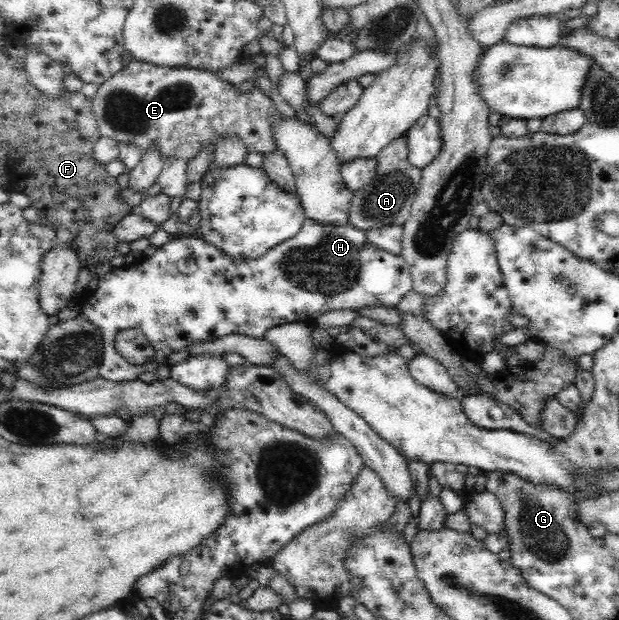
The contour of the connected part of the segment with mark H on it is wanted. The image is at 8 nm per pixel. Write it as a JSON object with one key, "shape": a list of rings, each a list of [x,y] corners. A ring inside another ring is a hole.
{"shape":[[[306,218],[300,231],[294,237],[286,239],[282,243],[272,247],[266,251],[264,255],[256,257],[256,259],[238,259],[235,261],[231,255],[223,253],[217,247],[208,243],[204,238],[182,237],[175,240],[168,241],[161,245],[152,255],[140,257],[136,262],[125,265],[121,268],[115,268],[113,272],[103,275],[99,278],[97,287],[94,291],[90,291],[82,301],[81,315],[89,319],[103,335],[103,358],[100,367],[100,378],[112,382],[126,382],[137,380],[139,376],[146,372],[158,372],[162,364],[166,362],[166,357],[169,353],[180,351],[184,347],[189,346],[190,343],[206,342],[208,339],[218,339],[230,333],[245,335],[251,338],[262,339],[265,333],[273,327],[285,323],[309,323],[315,322],[324,313],[330,313],[337,309],[348,309],[350,311],[358,311],[364,308],[371,308],[372,306],[384,306],[385,308],[396,307],[402,297],[408,295],[413,290],[413,283],[411,280],[410,268],[406,260],[400,255],[394,255],[390,251],[382,250],[372,245],[366,237],[365,232],[360,231],[358,228],[347,225],[321,225],[311,218]],[[129,328],[137,328],[143,331],[147,341],[153,347],[154,356],[150,362],[143,364],[129,365],[122,360],[121,355],[116,351],[114,339],[119,331]]]}

